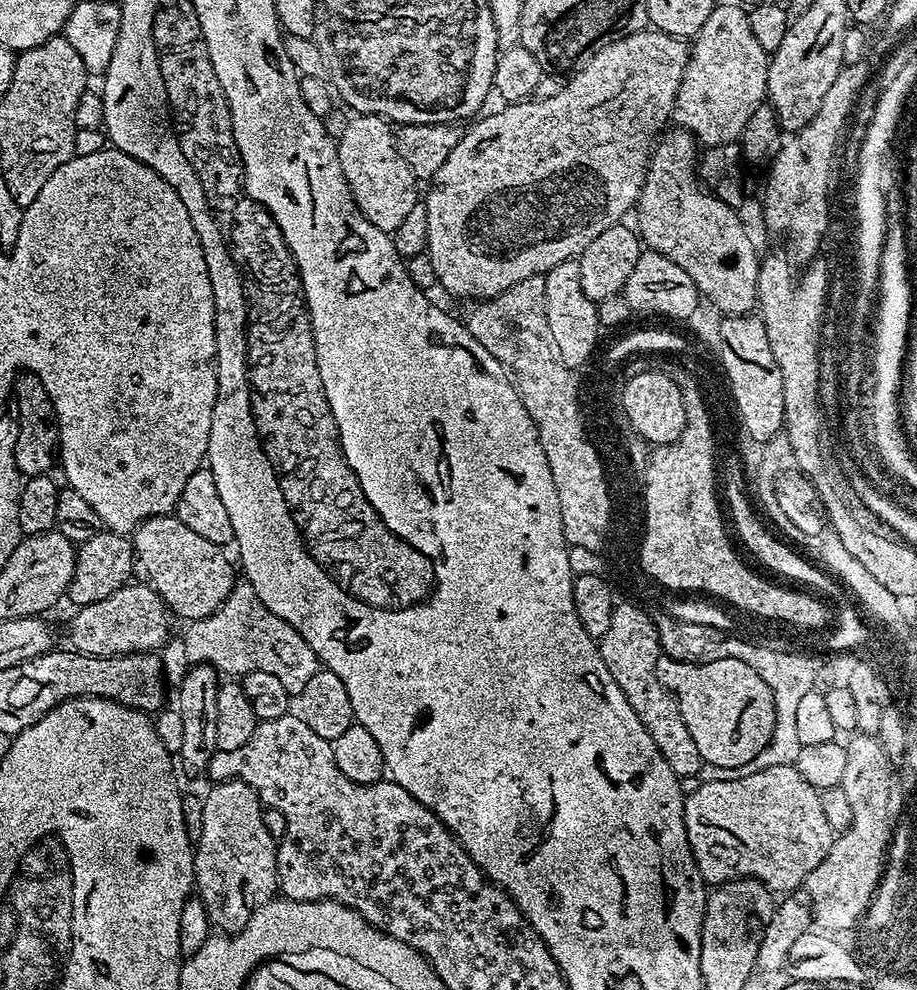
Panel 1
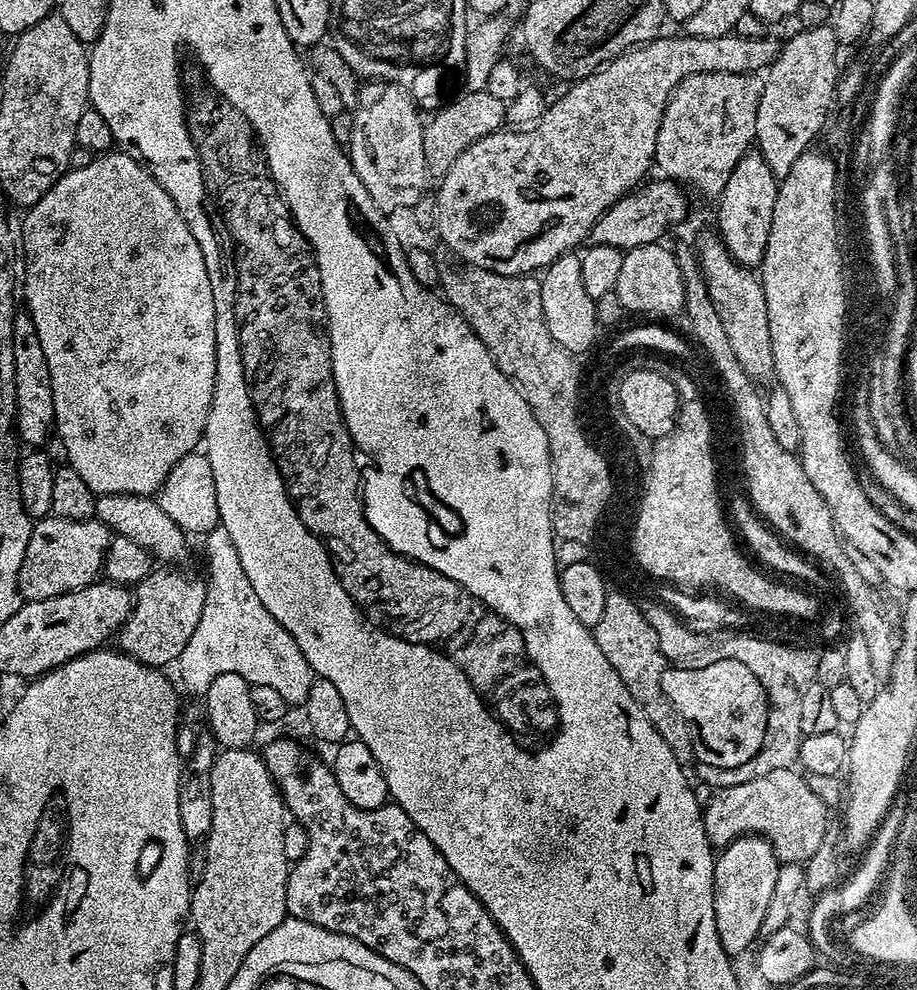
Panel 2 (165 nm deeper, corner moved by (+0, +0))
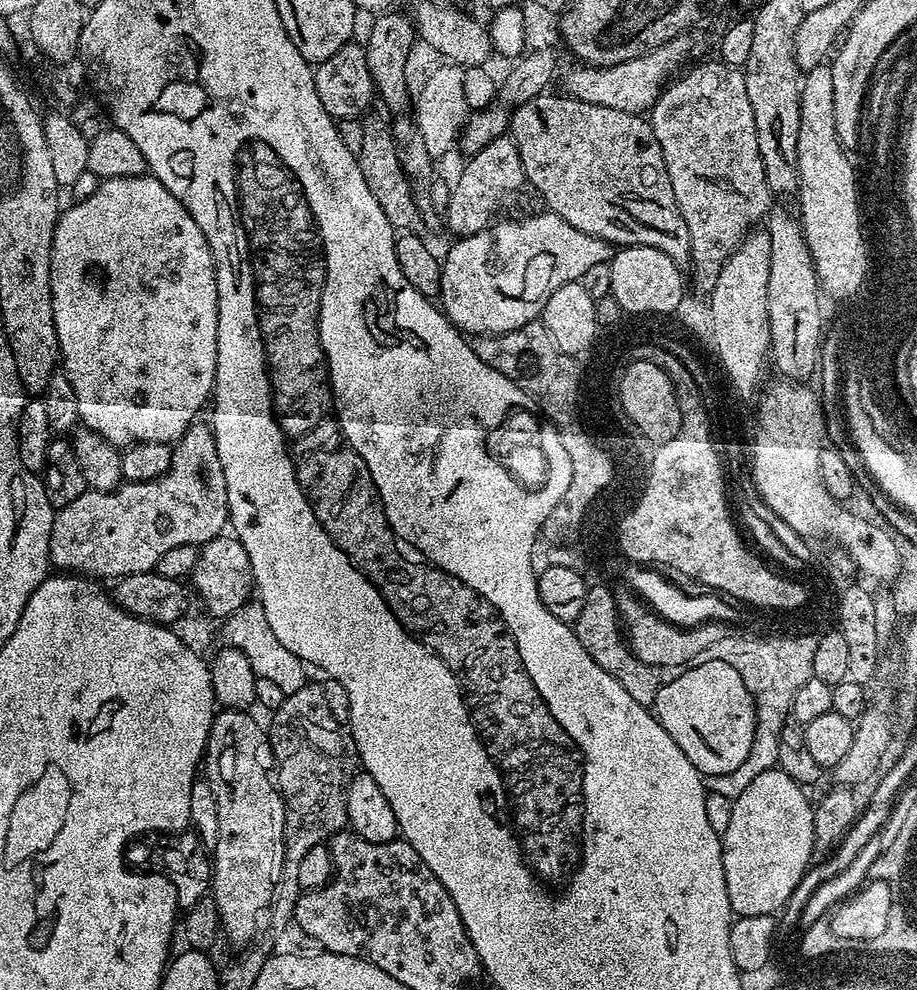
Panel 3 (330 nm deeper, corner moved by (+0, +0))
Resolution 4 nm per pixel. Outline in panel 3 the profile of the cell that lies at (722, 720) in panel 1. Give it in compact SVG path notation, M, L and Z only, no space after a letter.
M714 661L685 668L673 676L673 680L661 683L654 705L654 715L666 734L704 776L738 770L750 754L756 729L756 704L746 690L746 682L742 682L742 674L726 662Z

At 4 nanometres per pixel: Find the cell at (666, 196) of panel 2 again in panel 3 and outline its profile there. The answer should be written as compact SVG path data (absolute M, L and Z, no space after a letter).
M547 210L509 224L493 223L482 232L459 237L455 243L442 256L438 300L448 321L464 334L503 334L539 321L546 302L550 302L550 294L554 294L558 286L577 283L590 266L609 263L614 255L613 245L607 240L576 230L566 218Z

